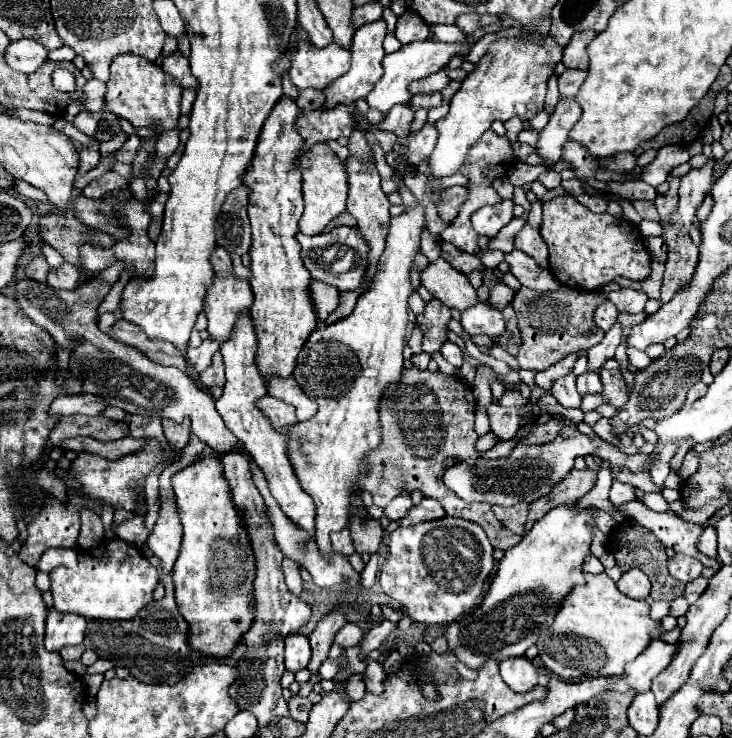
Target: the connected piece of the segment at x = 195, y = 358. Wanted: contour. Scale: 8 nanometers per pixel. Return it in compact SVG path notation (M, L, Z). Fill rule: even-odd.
M203 340L201 346L193 348L189 346L187 348L187 362L197 370L197 372L203 372L205 368L211 366L211 358L213 354L219 350L219 342L217 340Z

